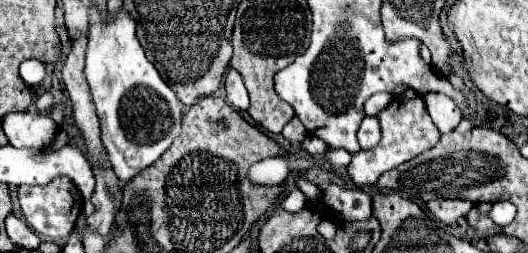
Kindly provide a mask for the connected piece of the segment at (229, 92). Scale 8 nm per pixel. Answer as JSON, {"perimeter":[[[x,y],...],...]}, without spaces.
{"perimeter":[[[228,70],[224,84],[226,84],[226,100],[228,100],[228,104],[232,108],[236,108],[236,110],[246,110],[250,98],[248,98],[248,92],[246,92],[246,86],[244,86],[240,74],[236,74],[236,70]]]}

